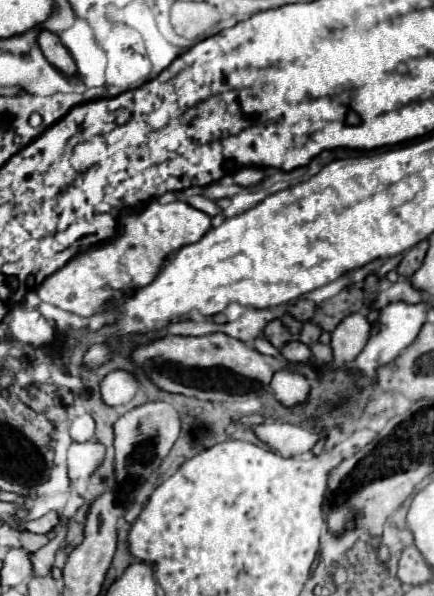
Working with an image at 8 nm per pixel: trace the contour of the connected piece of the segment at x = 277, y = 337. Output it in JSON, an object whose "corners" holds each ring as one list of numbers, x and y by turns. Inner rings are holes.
{"corners":[[275,319,275,323,269,323,269,325,263,329,263,335,265,335,265,339,267,339,271,345,275,345,275,347,283,347,287,341,291,341,289,331,281,325,279,319]]}

